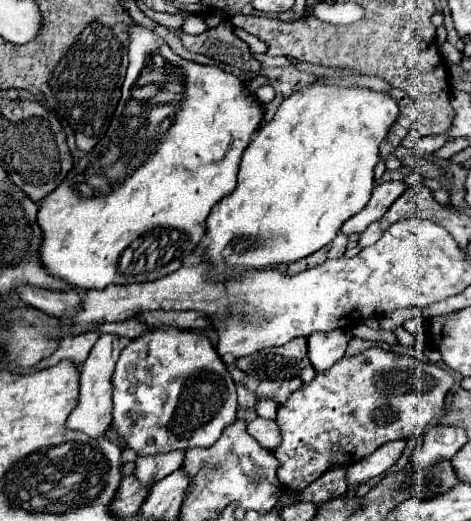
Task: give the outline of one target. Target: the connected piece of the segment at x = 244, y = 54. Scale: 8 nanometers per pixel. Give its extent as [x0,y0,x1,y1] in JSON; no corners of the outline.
[173,21,261,73]

